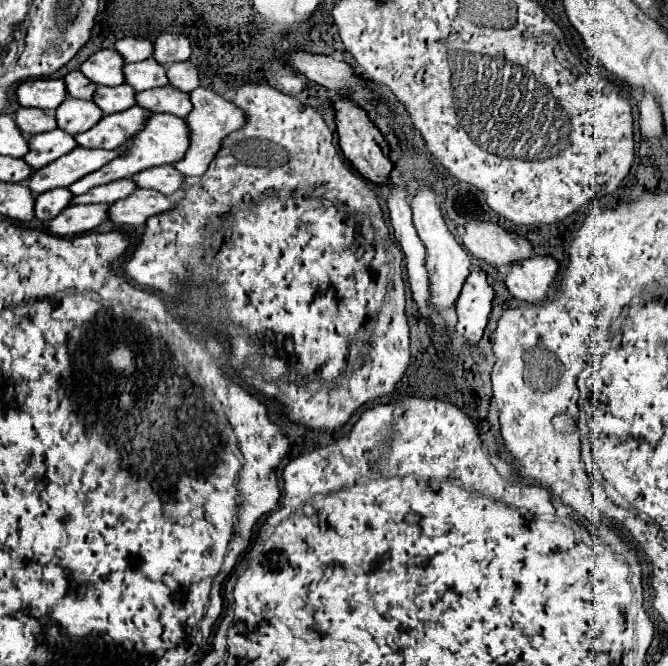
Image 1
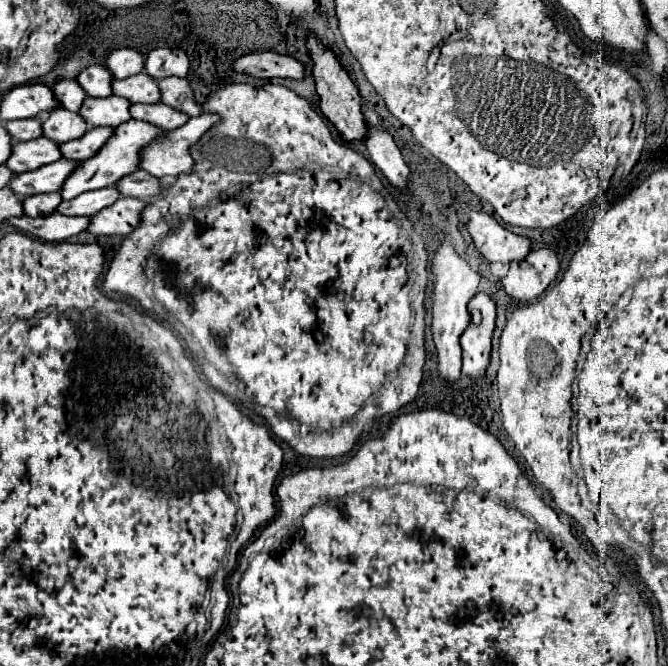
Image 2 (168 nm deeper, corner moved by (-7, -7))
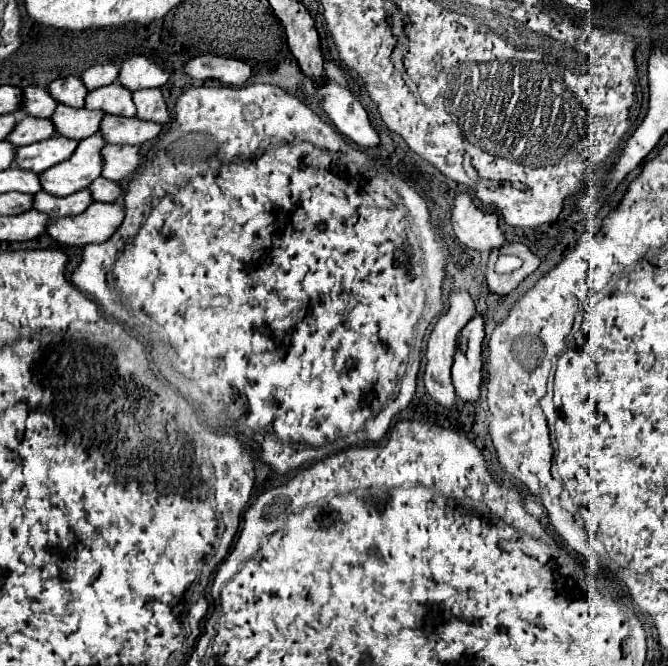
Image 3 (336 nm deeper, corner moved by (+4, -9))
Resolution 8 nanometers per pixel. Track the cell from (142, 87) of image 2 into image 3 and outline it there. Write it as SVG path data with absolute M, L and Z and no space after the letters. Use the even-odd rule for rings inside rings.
M110 83L106 87L94 89L86 95L86 109L98 109L108 115L134 117L136 107L132 103L132 93L124 89L120 83Z

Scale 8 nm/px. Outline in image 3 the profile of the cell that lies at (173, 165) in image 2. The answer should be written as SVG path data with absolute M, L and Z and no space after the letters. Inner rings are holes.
M106 145L100 155L104 159L102 177L110 181L122 181L134 175L134 171L138 171L138 167L146 161L140 153L140 147L132 145Z

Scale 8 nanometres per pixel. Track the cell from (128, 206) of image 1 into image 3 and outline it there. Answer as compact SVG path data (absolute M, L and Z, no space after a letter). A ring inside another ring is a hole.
M92 203L84 213L58 217L46 225L46 233L70 247L84 247L88 243L102 243L122 223L120 203Z

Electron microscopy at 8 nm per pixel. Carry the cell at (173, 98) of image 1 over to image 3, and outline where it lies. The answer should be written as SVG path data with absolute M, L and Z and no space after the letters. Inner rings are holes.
M104 115L100 123L100 133L106 143L116 145L144 145L148 141L154 141L162 131L162 125L142 119L128 119L128 117L116 117L116 115Z

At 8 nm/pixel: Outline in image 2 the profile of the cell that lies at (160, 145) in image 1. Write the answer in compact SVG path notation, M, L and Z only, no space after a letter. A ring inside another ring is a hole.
M131 119L123 125L119 125L115 129L115 135L107 141L107 145L103 145L103 149L95 157L83 161L83 165L77 167L75 173L71 173L71 177L65 181L65 185L61 189L61 197L73 199L79 193L105 189L105 187L115 185L115 181L119 181L119 177L125 177L131 171L139 171L139 149L143 149L143 145L149 145L151 141L155 141L155 137L163 137L163 129L155 129L155 125L147 125L145 121Z

